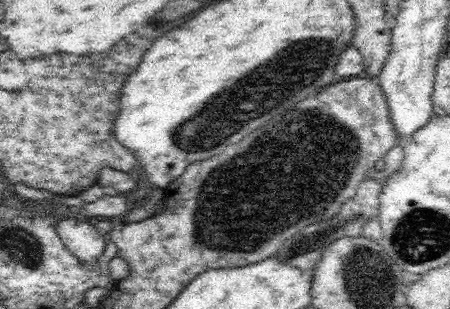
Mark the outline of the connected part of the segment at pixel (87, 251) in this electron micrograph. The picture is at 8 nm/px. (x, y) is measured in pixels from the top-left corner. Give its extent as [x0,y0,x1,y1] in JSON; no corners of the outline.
[56,218,106,263]

